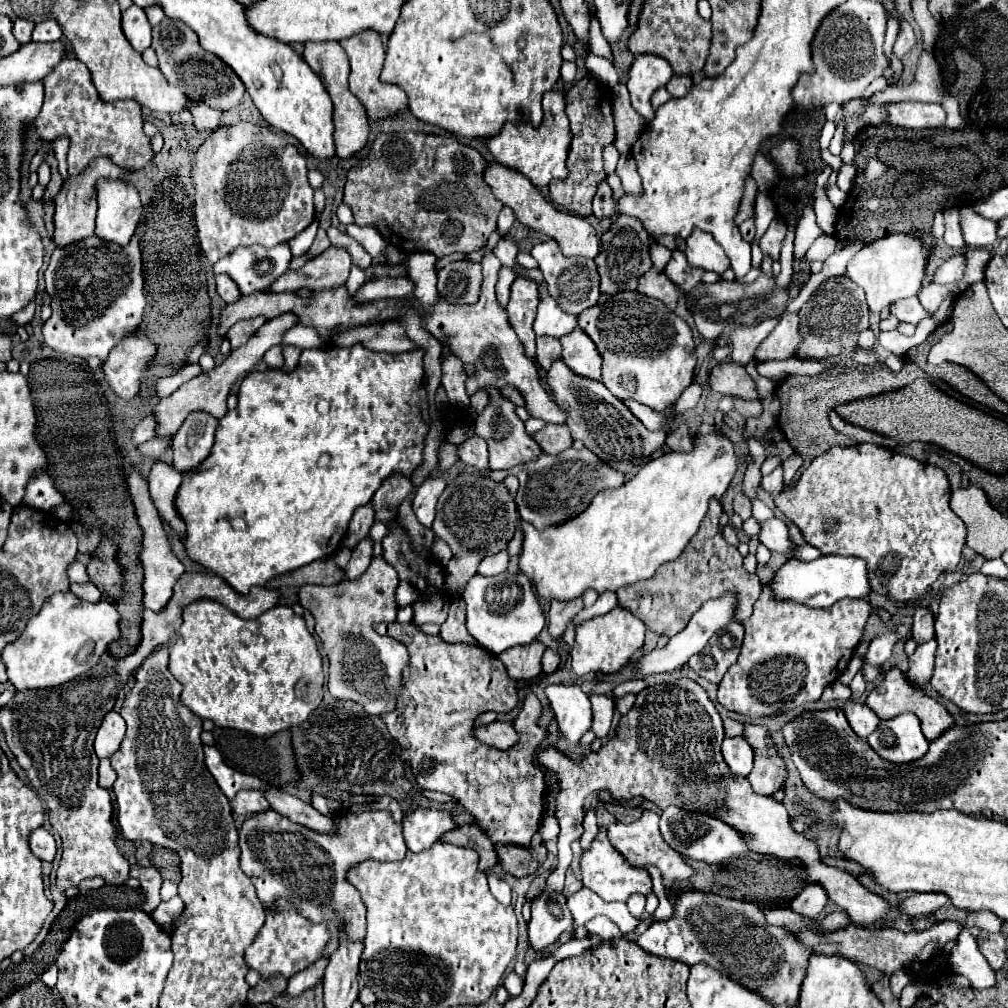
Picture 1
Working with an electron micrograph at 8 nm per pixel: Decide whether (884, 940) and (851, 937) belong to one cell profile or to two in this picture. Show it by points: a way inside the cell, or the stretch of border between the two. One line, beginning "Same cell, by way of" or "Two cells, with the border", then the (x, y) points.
Same cell, by way of (868, 935)

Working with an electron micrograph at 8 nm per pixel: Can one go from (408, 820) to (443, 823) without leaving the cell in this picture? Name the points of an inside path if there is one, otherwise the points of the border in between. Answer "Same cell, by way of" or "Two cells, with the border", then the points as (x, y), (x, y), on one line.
Same cell, by way of (425, 823)

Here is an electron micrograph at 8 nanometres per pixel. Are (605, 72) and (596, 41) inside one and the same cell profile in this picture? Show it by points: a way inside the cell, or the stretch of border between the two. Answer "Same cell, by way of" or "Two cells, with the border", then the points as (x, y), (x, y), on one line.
Two cells, with the border (586, 50), (588, 52), (593, 53), (594, 55), (597, 55), (598, 57), (604, 57), (604, 59), (608, 59), (608, 61), (610, 61), (614, 65)

